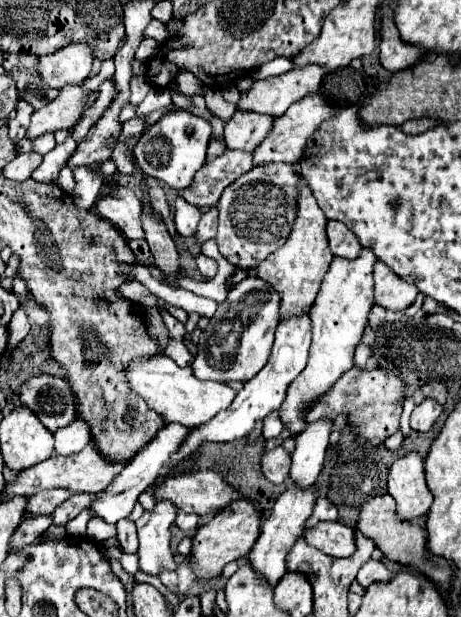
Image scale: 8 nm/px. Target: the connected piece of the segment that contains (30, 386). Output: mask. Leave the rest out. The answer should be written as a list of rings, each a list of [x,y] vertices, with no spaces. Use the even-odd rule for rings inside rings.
[[[46,374],[30,378],[22,384],[20,400],[50,432],[76,420],[74,396],[70,392],[70,386],[62,378]]]

